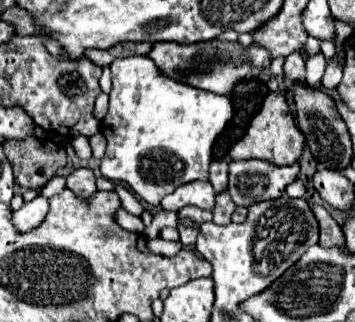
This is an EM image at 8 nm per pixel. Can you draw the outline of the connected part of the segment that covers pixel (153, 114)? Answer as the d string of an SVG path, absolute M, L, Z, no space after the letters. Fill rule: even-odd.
M149 56L117 58L111 64L111 74L113 74L113 88L109 94L109 112L101 120L101 134L107 140L107 152L101 160L103 178L129 184L133 192L137 192L145 202L153 206L159 204L163 196L171 194L169 190L177 188L177 184L207 180L213 144L235 114L231 96L211 94L207 90L175 82L173 78L167 78L155 66L155 62L151 62Z

